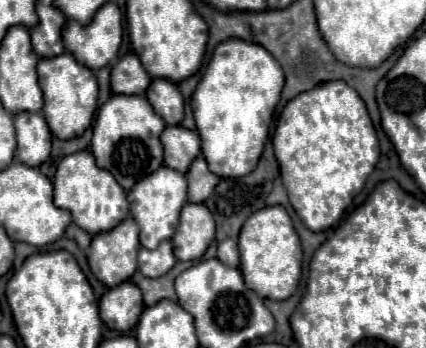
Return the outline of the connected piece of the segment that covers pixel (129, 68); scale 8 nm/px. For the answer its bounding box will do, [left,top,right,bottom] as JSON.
[112,54,152,94]

